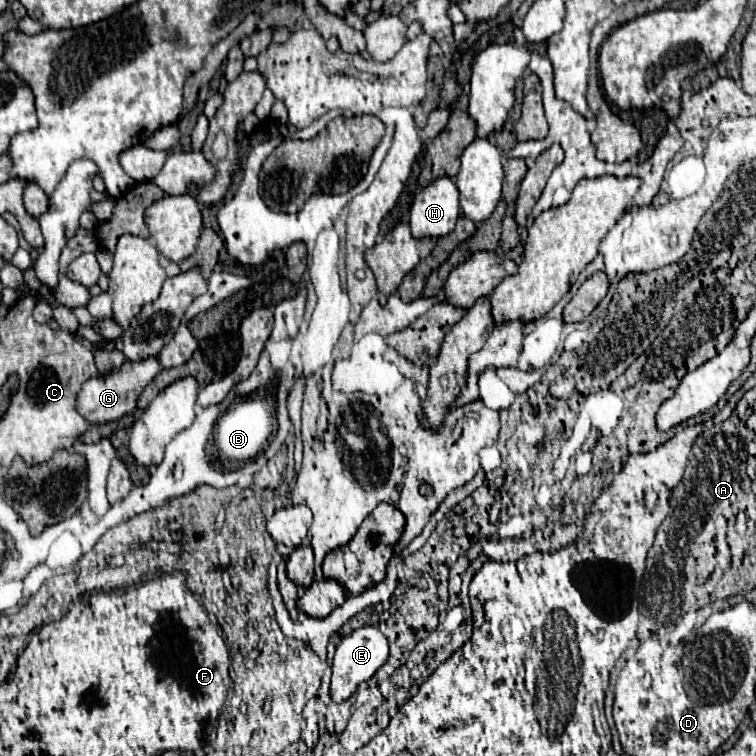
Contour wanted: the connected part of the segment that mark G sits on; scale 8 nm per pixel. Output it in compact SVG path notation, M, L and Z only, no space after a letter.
M147 358L141 362L125 362L115 374L105 378L89 378L79 396L77 396L77 412L89 422L89 424L105 424L111 420L119 420L125 414L135 410L135 402L143 388L161 372L161 366L157 358Z

